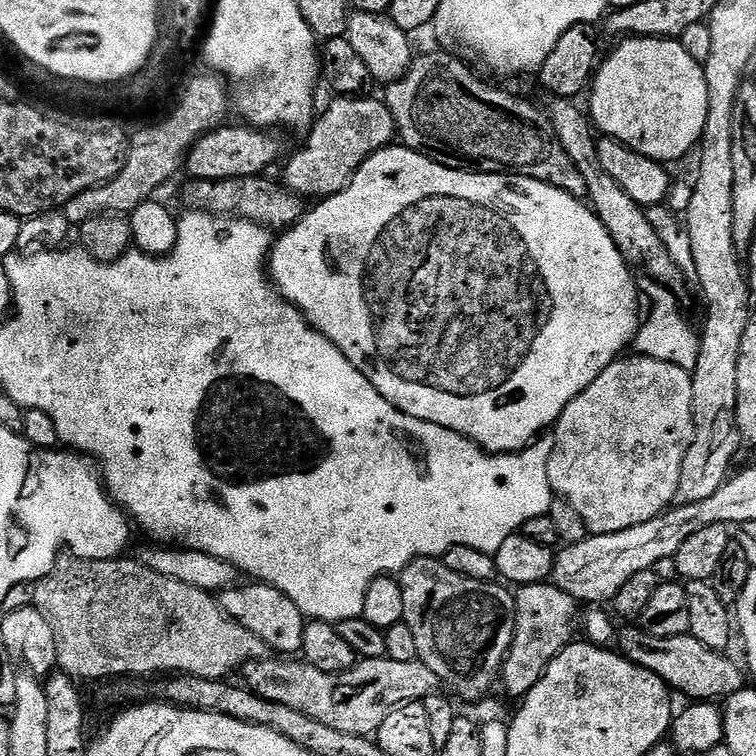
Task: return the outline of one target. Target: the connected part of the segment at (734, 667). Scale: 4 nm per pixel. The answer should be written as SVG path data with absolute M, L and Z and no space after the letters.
M624 626L621 632L619 629L618 644L619 640L619 651L627 660L641 664L646 670L658 674L658 678L662 678L669 689L689 696L689 701L716 702L745 687L746 676L741 665L732 662L724 652L716 652L710 646L702 646L702 642L698 642L698 638L691 634L678 638L654 638L639 626Z

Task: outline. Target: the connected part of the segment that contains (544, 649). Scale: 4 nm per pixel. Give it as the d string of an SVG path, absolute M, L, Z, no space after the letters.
M551 582L542 584L521 584L515 589L516 598L516 629L512 639L512 649L504 659L504 671L502 673L502 688L515 698L522 698L546 674L548 664L556 655L568 644L573 643L575 632L578 632L578 616L576 620L576 608L578 602L570 594L566 594L562 589L557 588Z

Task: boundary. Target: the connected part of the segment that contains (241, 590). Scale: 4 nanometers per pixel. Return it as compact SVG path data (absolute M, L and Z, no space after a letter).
M259 582L244 583L219 593L218 599L224 613L234 618L234 622L246 626L250 634L262 638L262 642L266 642L266 646L273 653L283 654L288 658L295 657L302 649L306 623L304 612L298 610L298 606L294 606L294 602L290 602L290 598L286 598L286 594L282 594L282 590L277 585Z

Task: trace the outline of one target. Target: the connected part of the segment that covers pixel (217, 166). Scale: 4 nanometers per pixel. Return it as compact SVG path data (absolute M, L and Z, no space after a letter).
M225 126L208 132L188 152L186 172L194 180L229 180L239 176L259 176L280 156L280 144L273 133L251 126L231 128Z

